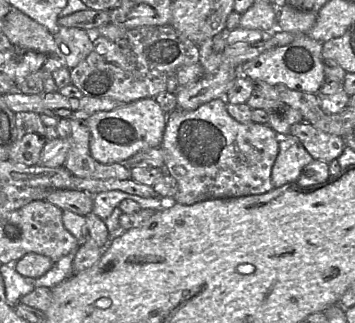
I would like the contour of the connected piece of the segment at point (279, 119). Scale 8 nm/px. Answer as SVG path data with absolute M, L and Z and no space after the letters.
M256 89L246 104L252 110L264 110L268 115L267 125L280 137L288 136L291 126L303 121L302 114L298 110L284 102L266 98Z

